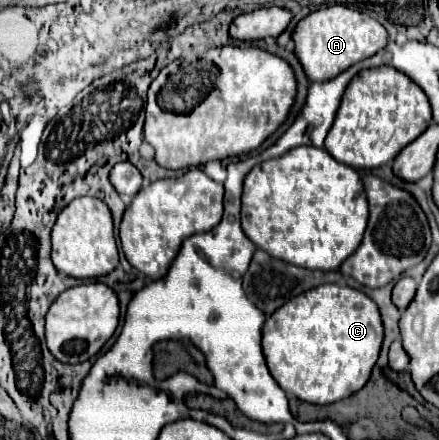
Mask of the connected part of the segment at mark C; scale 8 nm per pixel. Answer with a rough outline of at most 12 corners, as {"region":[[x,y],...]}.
{"region":[[319,285],[263,325],[267,367],[317,405],[379,359],[377,303]]}

